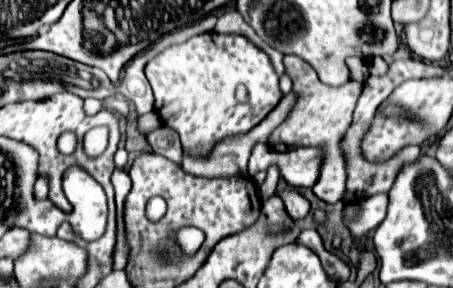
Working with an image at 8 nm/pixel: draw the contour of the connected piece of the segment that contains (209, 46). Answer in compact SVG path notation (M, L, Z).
M210 32L210 34L200 34L200 36L194 36L190 38L188 42L184 44L178 44L178 46L170 46L166 48L164 52L160 52L156 58L152 58L148 64L146 64L146 78L154 90L154 110L158 112L158 116L162 116L162 122L176 130L178 136L180 136L180 142L182 142L182 148L188 156L194 156L194 158L208 158L212 154L212 148L216 146L218 140L224 140L228 136L236 136L236 134L244 134L248 130L252 130L262 118L266 118L266 114L280 102L280 90L278 90L278 76L268 60L268 56L256 48L250 40L246 40L244 36L234 36L234 34L216 34L216 32Z

